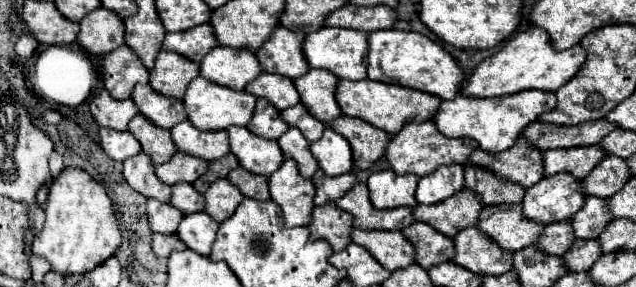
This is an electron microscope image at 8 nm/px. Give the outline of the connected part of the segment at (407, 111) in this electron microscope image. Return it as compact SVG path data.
M342 79L336 89L336 101L338 101L344 115L358 117L378 129L384 129L386 133L396 135L406 123L412 123L412 121L422 123L426 119L432 119L434 113L438 111L438 105L442 99L428 95L424 91L412 91L410 87L378 83L372 79L362 79L362 81Z

